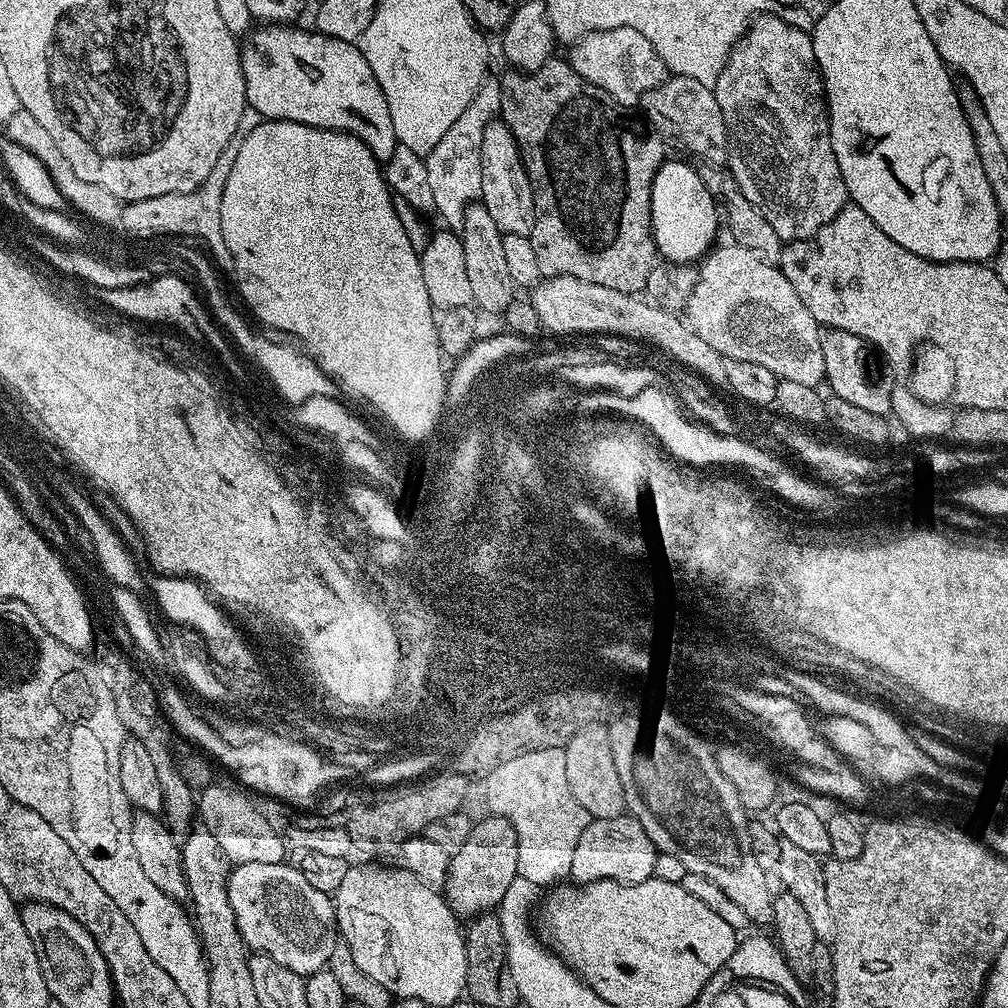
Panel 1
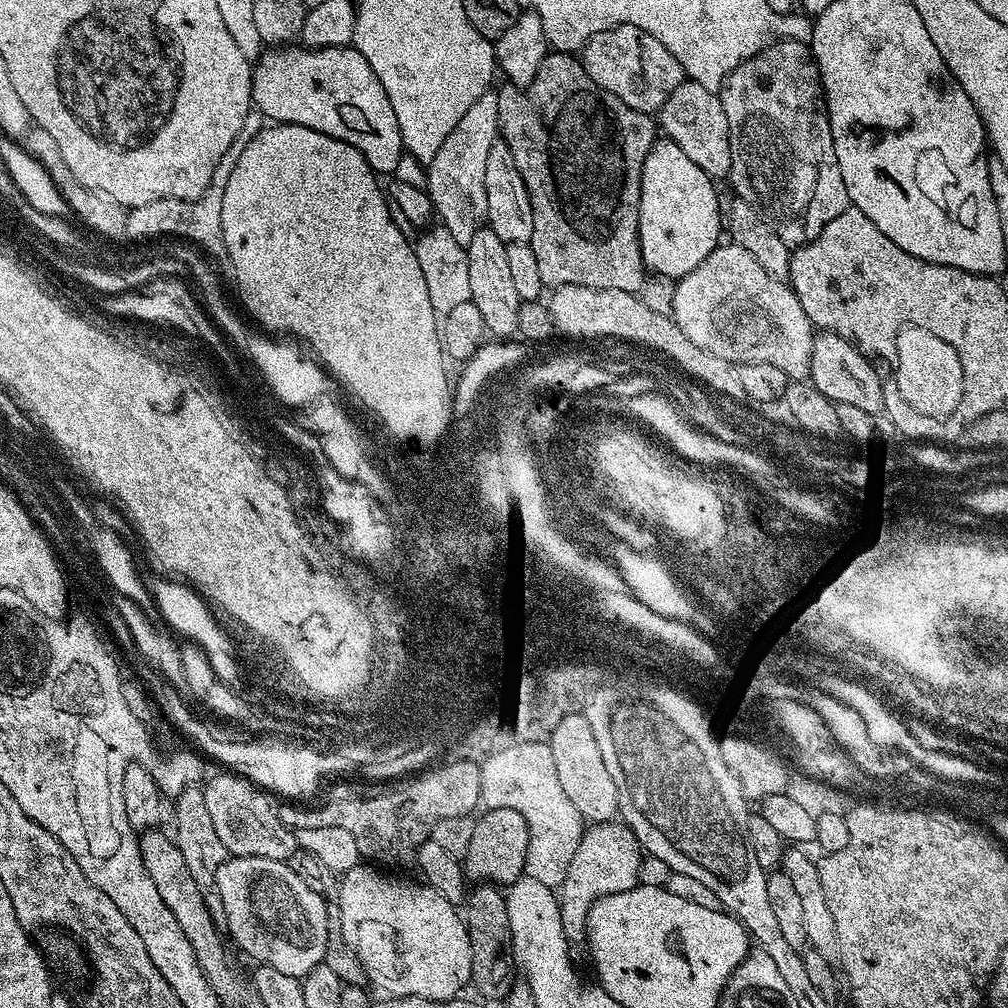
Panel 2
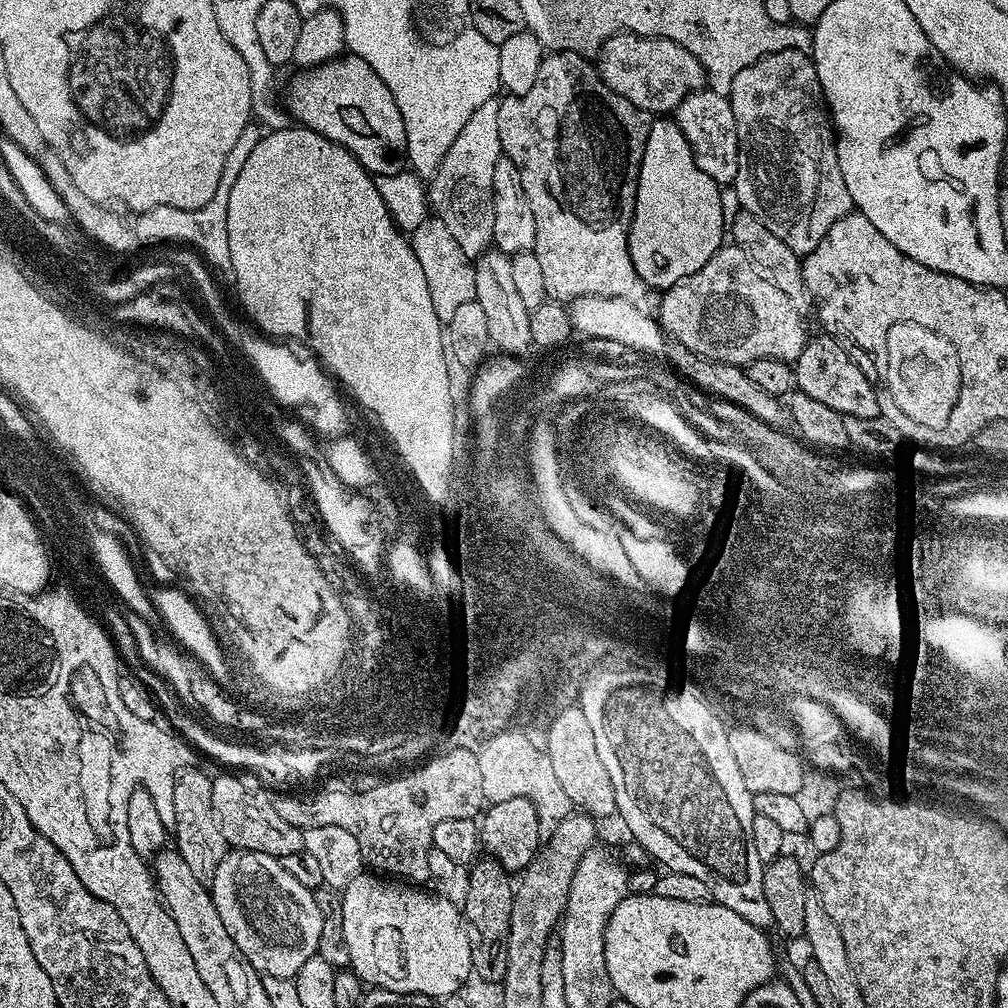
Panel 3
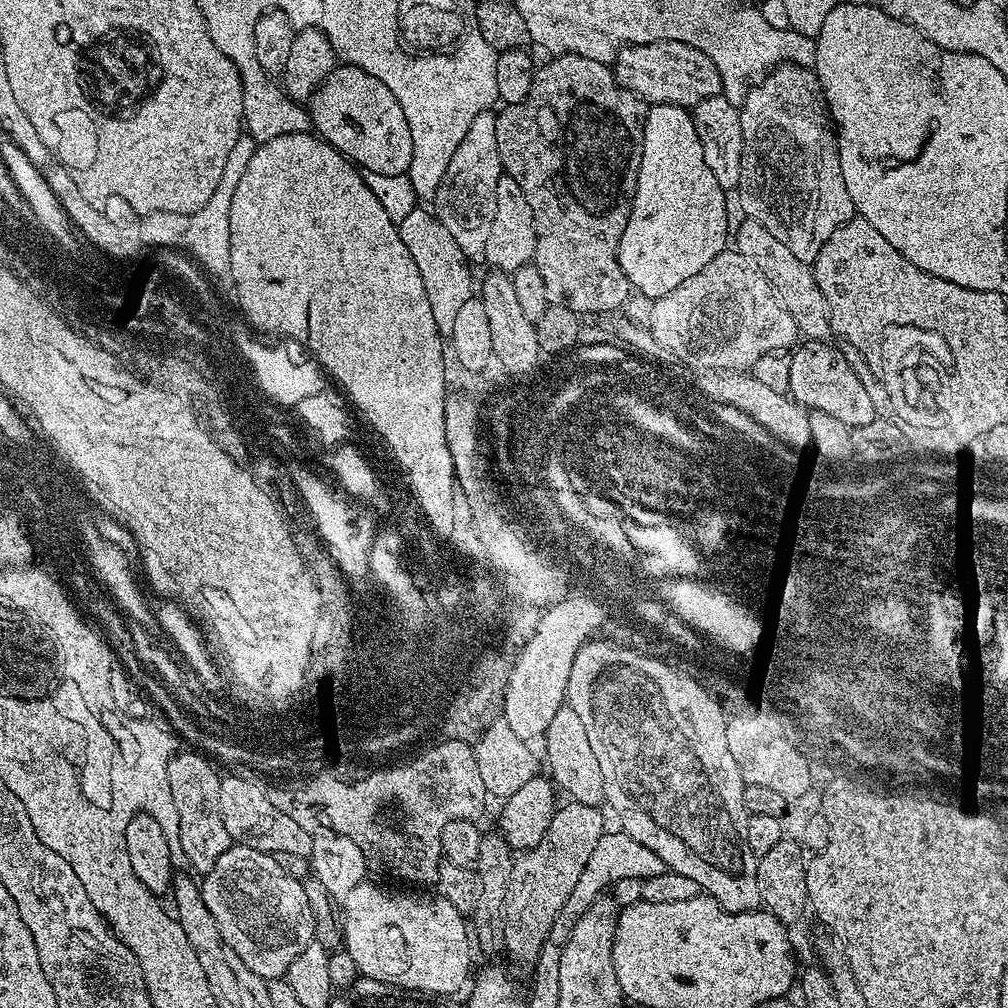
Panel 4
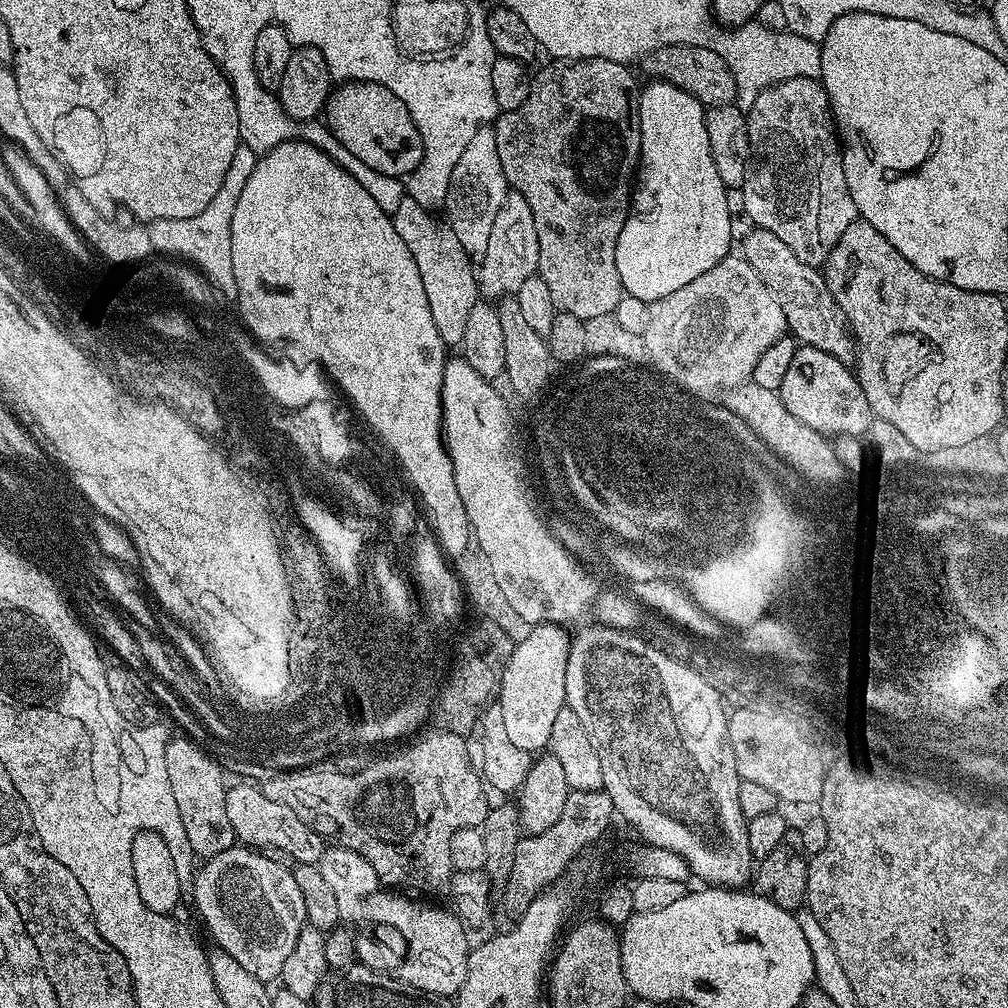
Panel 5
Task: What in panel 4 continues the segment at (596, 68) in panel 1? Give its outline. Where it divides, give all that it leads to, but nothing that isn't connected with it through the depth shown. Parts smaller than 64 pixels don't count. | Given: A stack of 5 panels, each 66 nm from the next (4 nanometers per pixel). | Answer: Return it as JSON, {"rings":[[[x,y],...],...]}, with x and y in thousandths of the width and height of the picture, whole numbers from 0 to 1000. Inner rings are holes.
{"rings":[[[669,39],[653,43],[624,44],[612,52],[608,64],[611,79],[643,103],[671,103],[688,107],[700,97],[715,94],[715,74],[708,62],[691,47]]]}

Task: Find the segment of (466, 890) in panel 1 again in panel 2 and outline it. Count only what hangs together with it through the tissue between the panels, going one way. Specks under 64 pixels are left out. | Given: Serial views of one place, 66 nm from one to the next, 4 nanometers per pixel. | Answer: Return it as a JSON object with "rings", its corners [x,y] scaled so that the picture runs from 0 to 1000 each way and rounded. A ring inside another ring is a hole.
{"rings":[[[488,803],[477,805],[477,810],[471,811],[472,818],[470,827],[466,830],[466,843],[462,843],[458,858],[461,870],[468,875],[483,875],[493,879],[503,879],[514,870],[521,868],[523,836],[526,835],[526,827],[523,823],[522,812],[514,804]]]}

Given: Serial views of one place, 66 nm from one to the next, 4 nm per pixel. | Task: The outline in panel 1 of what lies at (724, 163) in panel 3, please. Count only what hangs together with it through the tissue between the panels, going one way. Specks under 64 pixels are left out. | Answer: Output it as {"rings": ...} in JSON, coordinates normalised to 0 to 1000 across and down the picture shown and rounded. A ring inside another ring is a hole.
{"rings":[[[664,74],[653,88],[642,96],[643,119],[660,140],[668,139],[669,142],[676,143],[681,150],[695,155],[695,160],[714,165],[721,160],[722,127],[718,124],[716,109],[712,109],[709,90],[703,84],[701,87],[696,80],[697,78],[685,75]]]}

